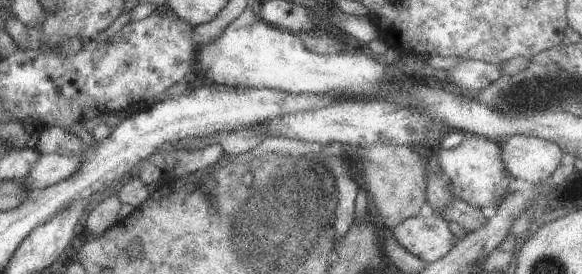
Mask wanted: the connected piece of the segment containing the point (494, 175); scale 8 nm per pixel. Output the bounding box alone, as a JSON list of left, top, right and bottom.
[432,135,513,209]

